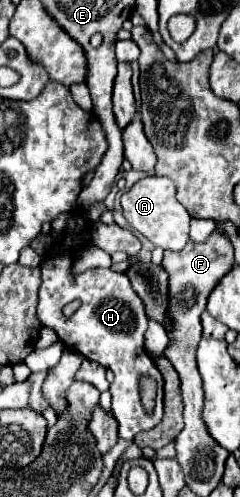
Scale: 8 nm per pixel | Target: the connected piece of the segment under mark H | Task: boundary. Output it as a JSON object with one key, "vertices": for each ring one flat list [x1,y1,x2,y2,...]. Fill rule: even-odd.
{"vertices":[[78,210,70,212,68,224,64,228,64,238,52,246,49,255,54,256,47,256,40,266,42,284,38,290,38,320,44,326,52,328,66,348,76,350,84,354,88,360,94,360,100,366,110,368,114,372,114,381,110,384,111,410,118,420,120,438,132,440,138,432,152,430,156,424,160,424,164,414,164,380,154,360,144,350,144,332,148,320,146,320,144,304,138,298,138,294,132,290,128,276,114,272,110,268,94,268,82,274,72,274,74,257,71,256,70,250,74,249,74,256,85,247,83,234,88,230,90,226,86,216],[72,300,82,300,82,304,70,318,66,318,62,308],[140,374,148,374,158,382,156,408,152,416,146,416,140,404,140,390,138,390]]}

